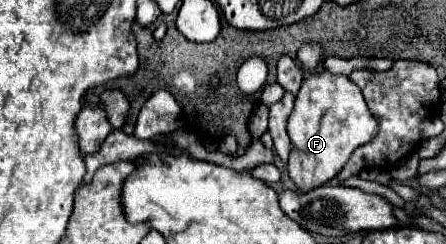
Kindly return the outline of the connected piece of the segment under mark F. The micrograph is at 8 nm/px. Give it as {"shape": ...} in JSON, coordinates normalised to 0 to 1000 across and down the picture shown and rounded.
{"shape":[[[724,287],[724,295],[706,295],[706,303],[679,320],[675,361],[661,393],[661,443],[643,492],[643,541],[652,566],[652,631],[648,631],[648,664],[643,664],[648,730],[661,746],[661,762],[675,787],[697,787],[702,770],[724,762],[729,746],[747,738],[765,705],[765,689],[778,672],[787,623],[800,598],[809,598],[836,566],[836,549],[845,541],[845,492],[827,459],[809,369],[800,361],[800,344],[791,344],[783,328],[783,311],[742,303],[742,295]]]}

